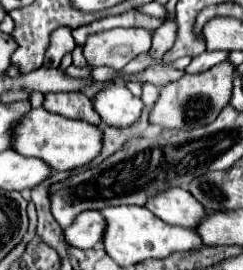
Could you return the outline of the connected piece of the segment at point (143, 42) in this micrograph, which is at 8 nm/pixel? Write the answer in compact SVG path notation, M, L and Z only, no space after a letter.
M115 28L107 32L99 32L95 36L89 36L83 46L83 56L91 66L109 66L113 70L123 70L133 58L139 54L149 52L151 48L151 32L143 32L143 28Z

